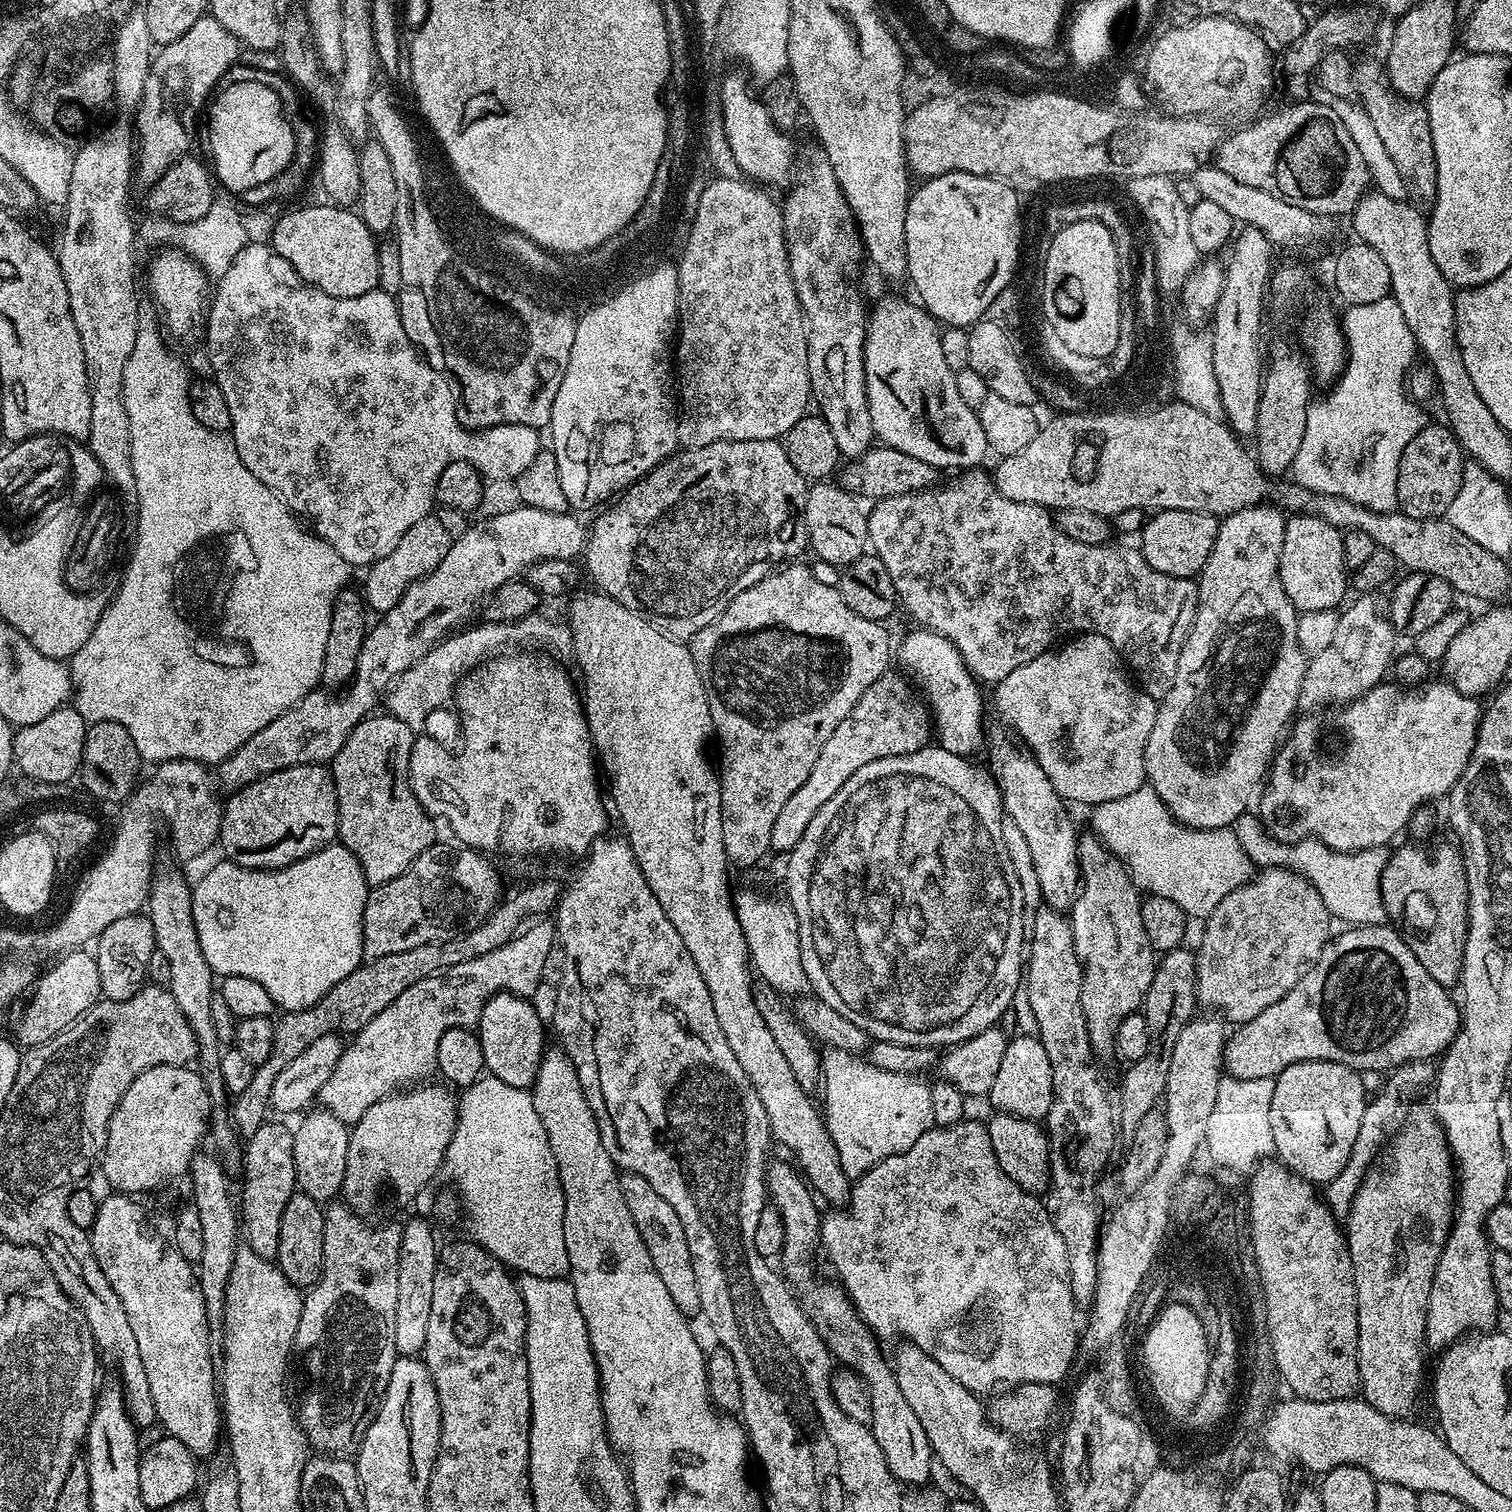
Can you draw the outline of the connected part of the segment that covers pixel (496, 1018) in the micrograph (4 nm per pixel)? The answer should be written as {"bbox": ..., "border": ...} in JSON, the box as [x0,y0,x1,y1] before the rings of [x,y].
{"bbox":[478,992,546,1090],"border":[[[499,992],[486,1002],[478,1025],[487,1075],[527,1090],[536,1080],[538,1066],[544,1061],[546,1051],[544,1024],[532,1003],[531,999],[515,996],[513,992]]]}

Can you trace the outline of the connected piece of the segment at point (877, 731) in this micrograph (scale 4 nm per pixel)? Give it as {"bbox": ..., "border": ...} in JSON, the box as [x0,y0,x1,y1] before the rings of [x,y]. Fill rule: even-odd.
{"bbox":[770,670,929,853],"border":[[[889,670],[880,676],[878,682],[874,682],[874,686],[870,686],[866,694],[858,698],[854,710],[850,710],[850,714],[838,722],[838,730],[834,730],[826,746],[822,746],[822,754],[818,754],[818,762],[814,762],[810,778],[806,778],[806,782],[802,782],[802,786],[790,794],[790,799],[786,806],[782,806],[774,822],[774,830],[770,830],[773,853],[791,853],[792,848],[802,842],[802,834],[806,834],[810,818],[814,818],[814,814],[818,814],[818,810],[822,810],[822,806],[826,806],[826,802],[830,802],[830,798],[834,798],[842,786],[846,786],[850,776],[862,770],[862,766],[878,758],[914,754],[929,743],[929,709],[914,691],[913,685],[903,675],[895,676],[894,672]]]}

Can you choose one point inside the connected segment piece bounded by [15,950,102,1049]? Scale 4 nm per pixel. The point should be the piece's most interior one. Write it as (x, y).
(59, 997)

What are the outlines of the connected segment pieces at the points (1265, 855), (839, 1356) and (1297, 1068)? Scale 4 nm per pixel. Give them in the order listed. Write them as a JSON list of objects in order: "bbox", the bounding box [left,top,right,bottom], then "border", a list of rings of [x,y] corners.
[{"bbox":[1234,810,1389,926],"border":[[[1247,810],[1235,822],[1234,831],[1241,844],[1242,850],[1246,850],[1246,858],[1257,869],[1285,868],[1291,872],[1297,872],[1304,876],[1322,894],[1322,902],[1330,909],[1337,921],[1345,920],[1343,923],[1348,926],[1359,926],[1361,924],[1382,924],[1385,923],[1384,903],[1380,893],[1380,879],[1382,872],[1389,858],[1389,853],[1384,848],[1371,848],[1361,852],[1335,852],[1330,846],[1326,846],[1320,840],[1307,839],[1298,840],[1295,844],[1286,844],[1282,840],[1276,840],[1269,834],[1266,825],[1261,822],[1255,811]]]},{"bbox":[802,1284,934,1486],"border":[[[812,1284],[808,1293],[802,1296],[806,1305],[808,1319],[818,1330],[824,1345],[837,1361],[840,1360],[845,1369],[857,1372],[870,1394],[870,1425],[874,1438],[882,1450],[882,1458],[886,1458],[886,1466],[890,1466],[890,1474],[904,1486],[924,1486],[932,1476],[934,1457],[930,1438],[926,1438],[926,1430],[922,1430],[922,1422],[914,1415],[914,1410],[902,1398],[902,1390],[898,1390],[898,1378],[893,1365],[884,1357],[880,1349],[881,1341],[877,1339],[871,1328],[856,1313],[848,1293],[843,1288],[832,1284]]]},{"bbox":[1270,1060,1366,1186],"border":[[[1307,1060],[1294,1066],[1286,1066],[1274,1077],[1274,1094],[1270,1101],[1270,1125],[1275,1155],[1281,1164],[1313,1186],[1326,1186],[1346,1166],[1350,1150],[1354,1150],[1354,1138],[1358,1138],[1358,1126],[1362,1126],[1362,1114],[1366,1103],[1365,1077],[1354,1068],[1338,1062]]]}]

